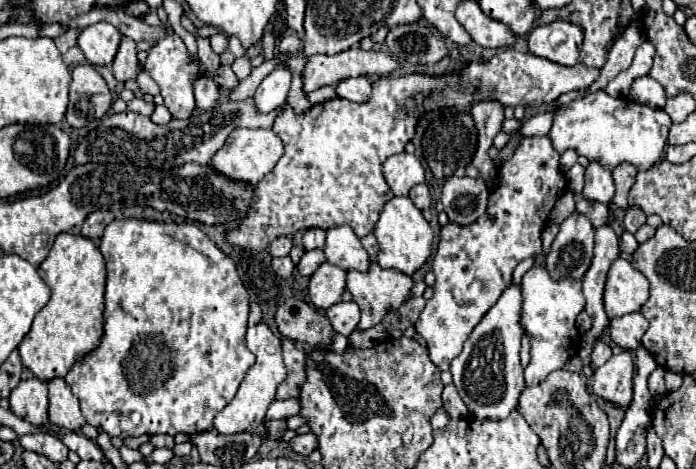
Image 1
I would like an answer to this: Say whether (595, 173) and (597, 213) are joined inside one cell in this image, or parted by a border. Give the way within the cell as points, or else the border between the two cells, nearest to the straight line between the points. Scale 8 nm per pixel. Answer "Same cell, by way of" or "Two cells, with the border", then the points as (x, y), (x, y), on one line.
Two cells, with the border (582, 194), (587, 200), (594, 200), (595, 202), (600, 202), (608, 206), (611, 206)

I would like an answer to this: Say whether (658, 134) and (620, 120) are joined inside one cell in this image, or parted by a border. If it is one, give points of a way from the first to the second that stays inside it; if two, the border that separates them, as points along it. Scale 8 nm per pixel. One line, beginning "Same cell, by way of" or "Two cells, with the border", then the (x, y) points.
Same cell, by way of (637, 138), (636, 120)

